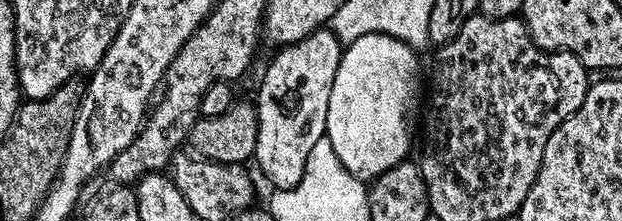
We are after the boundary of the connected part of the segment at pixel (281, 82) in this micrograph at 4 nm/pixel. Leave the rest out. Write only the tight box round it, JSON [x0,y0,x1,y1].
[252,30,343,191]

